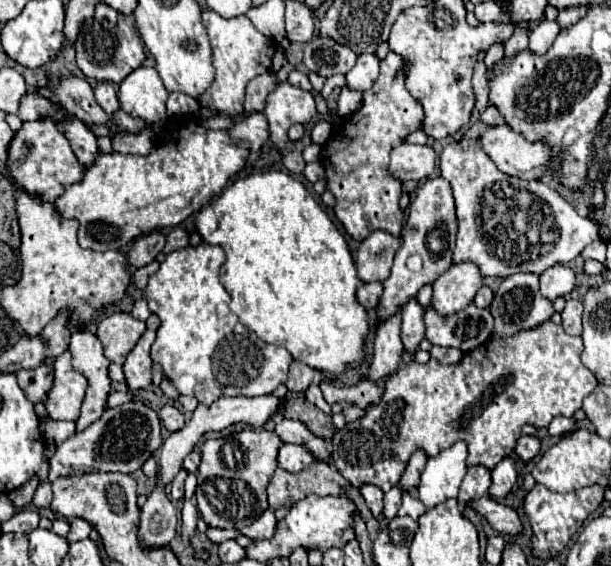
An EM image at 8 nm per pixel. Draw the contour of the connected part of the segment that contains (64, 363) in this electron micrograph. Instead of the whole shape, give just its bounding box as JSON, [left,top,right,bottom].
[45,351,87,421]

